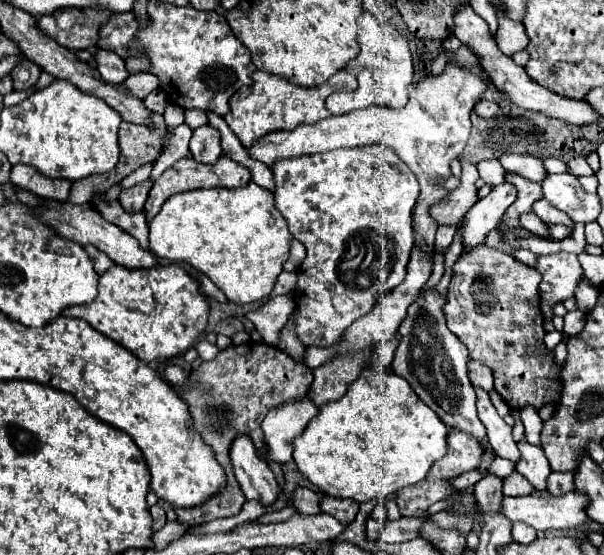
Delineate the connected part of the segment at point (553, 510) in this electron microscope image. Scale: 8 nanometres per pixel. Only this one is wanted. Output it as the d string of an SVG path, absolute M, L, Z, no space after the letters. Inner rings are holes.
M570 491L560 497L504 497L502 511L512 523L522 521L538 531L564 531L588 521L586 505L584 493Z

